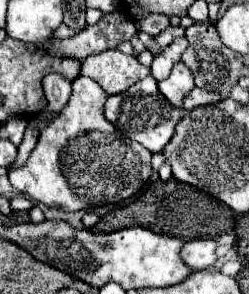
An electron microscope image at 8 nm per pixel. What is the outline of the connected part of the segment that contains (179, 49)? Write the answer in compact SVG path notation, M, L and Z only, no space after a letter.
M175 38L161 54L157 54L153 58L153 64L151 64L151 76L161 82L169 76L171 68L181 60L181 54L185 52L187 48L187 40L185 38Z

